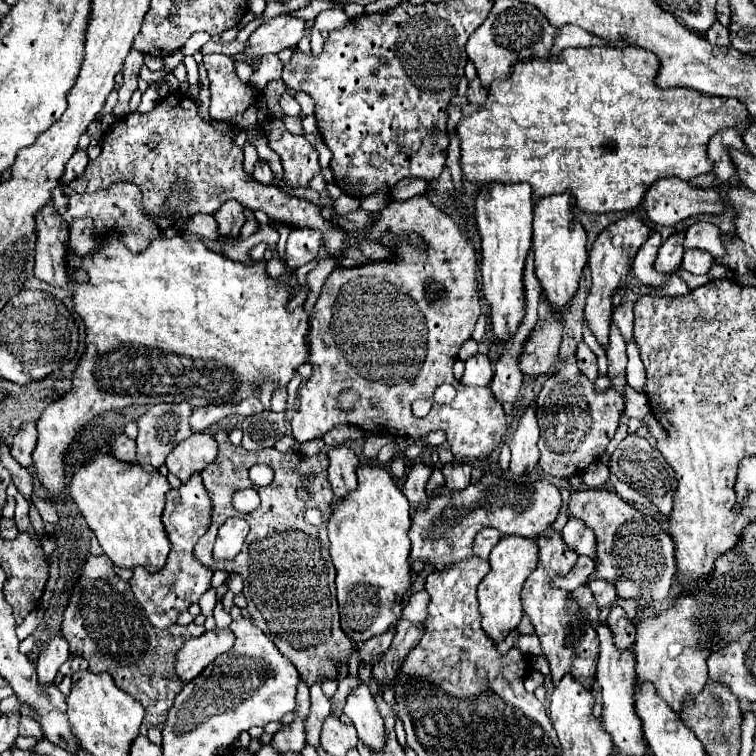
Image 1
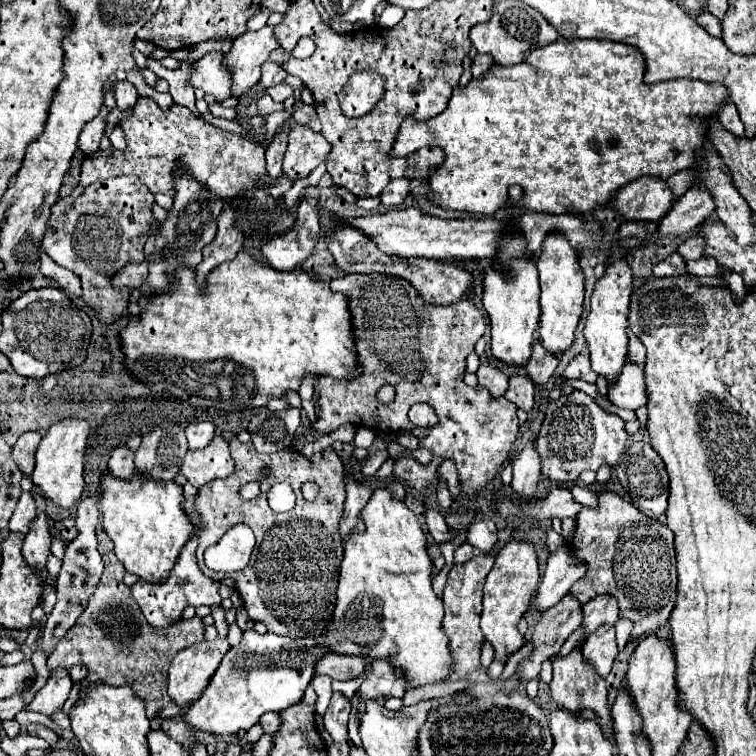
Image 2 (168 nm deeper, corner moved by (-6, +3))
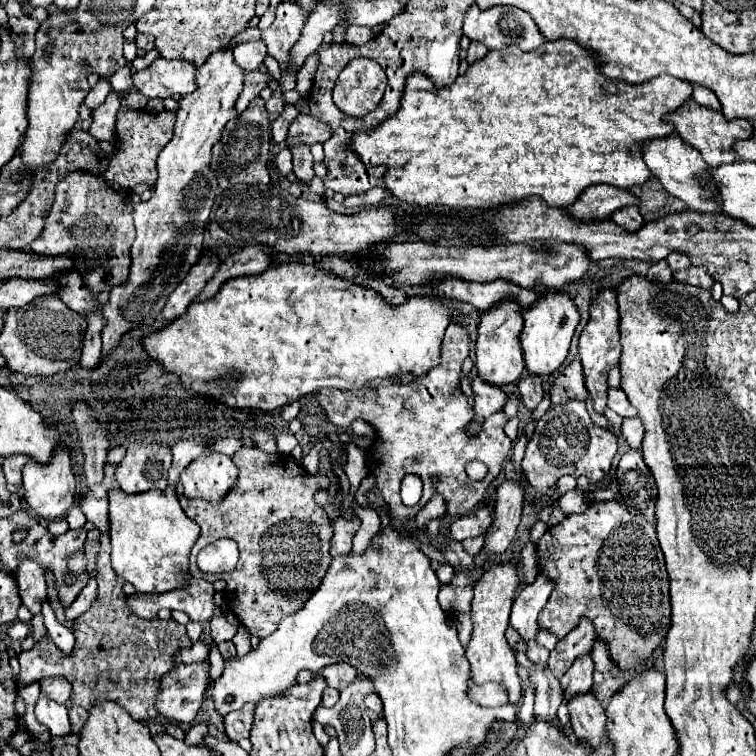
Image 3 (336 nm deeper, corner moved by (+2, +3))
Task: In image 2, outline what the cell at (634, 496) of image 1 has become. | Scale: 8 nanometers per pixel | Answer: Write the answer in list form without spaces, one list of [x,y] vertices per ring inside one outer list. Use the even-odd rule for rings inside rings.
[[[626,356],[626,364],[616,376],[616,382],[608,384],[608,400],[626,410],[638,410],[640,406],[646,406],[646,386],[644,386],[644,370],[640,364],[630,362],[630,356]]]

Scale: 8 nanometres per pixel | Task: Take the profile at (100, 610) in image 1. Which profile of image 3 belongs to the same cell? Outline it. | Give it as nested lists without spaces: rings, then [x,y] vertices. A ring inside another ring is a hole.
[[[102,534],[98,552],[98,596],[96,602],[76,618],[74,634],[76,648],[72,656],[62,654],[52,640],[44,638],[32,650],[20,652],[20,676],[16,686],[24,688],[30,682],[38,682],[46,676],[64,676],[72,684],[72,700],[76,706],[90,710],[100,702],[116,702],[134,720],[156,718],[154,700],[158,696],[160,678],[174,666],[174,652],[192,646],[186,628],[176,620],[142,620],[130,612],[126,594],[122,590],[124,580],[114,574],[110,566],[110,536]]]

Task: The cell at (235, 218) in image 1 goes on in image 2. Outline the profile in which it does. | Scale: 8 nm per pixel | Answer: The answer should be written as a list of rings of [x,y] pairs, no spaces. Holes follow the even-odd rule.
[[[224,204],[224,210],[220,212],[220,218],[218,218],[218,234],[212,240],[212,244],[208,244],[202,250],[204,260],[196,266],[196,280],[204,284],[212,268],[220,266],[222,262],[234,260],[236,254],[242,250],[242,242],[244,242],[244,234],[236,230],[236,210],[232,212],[230,206]]]

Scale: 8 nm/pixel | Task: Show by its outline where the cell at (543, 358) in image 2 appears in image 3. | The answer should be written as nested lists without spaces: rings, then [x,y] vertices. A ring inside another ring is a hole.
[[[524,374],[518,382],[518,390],[522,396],[522,404],[532,412],[536,410],[536,406],[542,402],[544,398],[544,388],[542,388],[542,380],[538,376],[530,376]]]

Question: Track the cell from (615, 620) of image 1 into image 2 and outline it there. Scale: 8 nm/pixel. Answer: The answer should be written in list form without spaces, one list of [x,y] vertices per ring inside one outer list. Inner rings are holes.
[[[600,626],[600,630],[590,634],[582,644],[582,654],[590,664],[596,666],[596,672],[606,678],[618,656],[614,626]]]

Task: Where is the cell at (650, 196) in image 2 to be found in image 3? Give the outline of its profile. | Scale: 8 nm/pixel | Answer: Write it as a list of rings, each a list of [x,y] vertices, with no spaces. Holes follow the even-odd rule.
[[[596,184],[584,190],[580,198],[568,206],[568,214],[578,222],[608,220],[622,206],[638,206],[638,198],[622,188]]]

